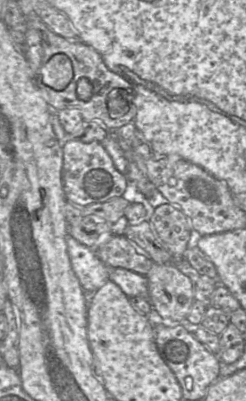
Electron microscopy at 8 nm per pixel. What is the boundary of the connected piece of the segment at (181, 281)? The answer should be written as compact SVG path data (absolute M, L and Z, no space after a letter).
M154 263L146 277L148 299L154 309L153 324L186 321L195 301L191 278L174 263Z

